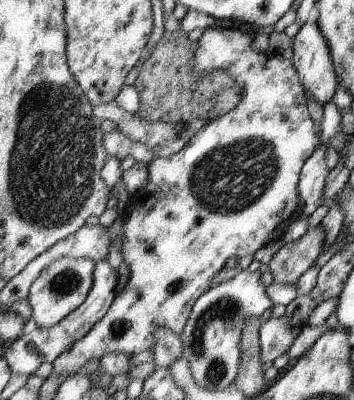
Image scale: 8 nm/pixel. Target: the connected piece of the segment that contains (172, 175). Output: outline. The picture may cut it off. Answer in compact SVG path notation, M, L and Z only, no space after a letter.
M211 28L206 29L197 42L198 48L195 50L196 54L190 63L194 73L193 76L200 76L203 72L211 70L225 70L229 72L241 83L243 88L240 102L226 114L218 118L209 119L207 124L187 142L187 145L182 150L167 157L155 158L151 163L147 164L147 185L135 195L130 196L130 215L125 224L123 251L131 270L126 287L123 287L123 293L117 296L109 313L93 328L93 331L84 340L77 343L71 351L65 352L54 363L53 372L61 373L65 379L82 373L85 365L91 359L95 359L95 357L100 360L107 353L127 353L129 356L134 356L142 351L155 349L156 343L153 341L153 333L155 333L159 326L171 328L179 336L184 331L189 317L191 317L196 301L209 289L213 275L219 273L225 267L227 259L232 256L241 258L245 257L245 255L254 255L263 245L267 245L270 241L281 239L279 235L285 231L285 227L289 225L291 217L299 210L300 197L298 185L300 183L300 173L309 157L313 155L313 151L321 145L321 125L315 125L315 121L309 116L307 101L305 101L305 91L303 91L301 83L299 83L300 77L297 77L296 67L293 67L295 62L289 58L283 59L281 54L256 53L251 48L252 40L251 35L242 33L240 30Z

